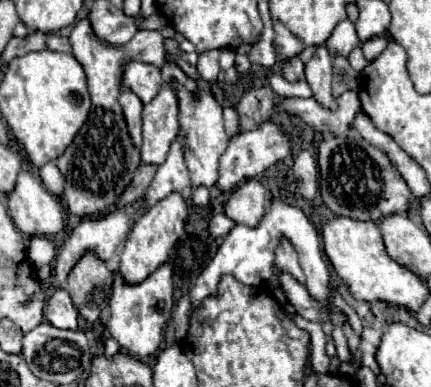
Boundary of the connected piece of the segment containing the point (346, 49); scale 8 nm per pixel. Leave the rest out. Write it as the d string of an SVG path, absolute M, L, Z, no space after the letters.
M348 19L338 23L336 29L332 31L332 35L326 41L326 49L332 55L340 55L340 57L348 57L350 51L356 49L358 45L360 45L360 39L356 35L356 27Z

